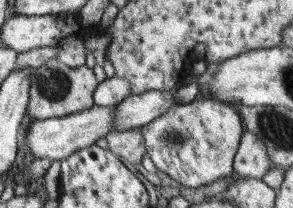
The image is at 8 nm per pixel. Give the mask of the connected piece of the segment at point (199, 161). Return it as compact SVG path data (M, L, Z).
M196 98L189 103L172 106L160 118L142 126L142 137L146 154L160 171L175 179L177 186L196 189L216 179L224 179L234 171L234 156L244 129L240 114L234 111L231 104Z

